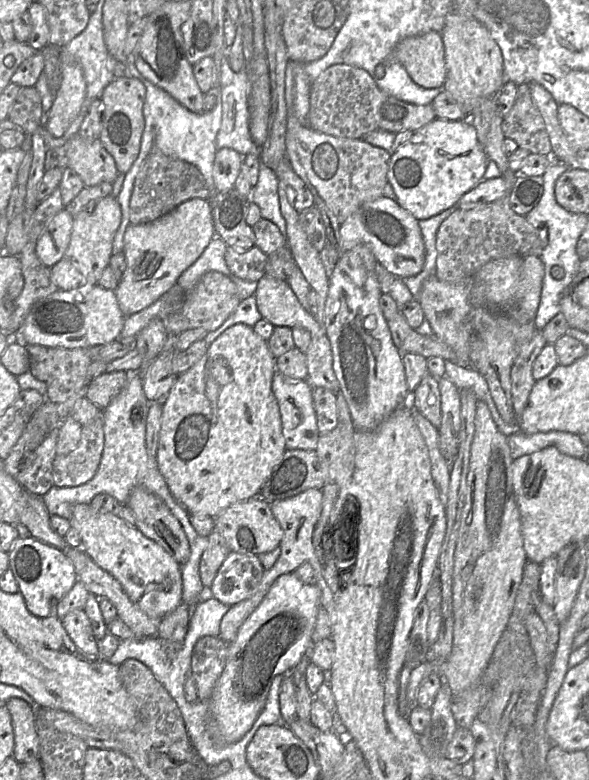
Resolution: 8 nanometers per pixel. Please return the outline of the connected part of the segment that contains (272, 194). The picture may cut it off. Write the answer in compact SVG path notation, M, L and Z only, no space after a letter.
M260 161L259 177L252 187L250 202L258 205L262 218L272 221L287 236L286 221L280 210L278 182L275 172Z

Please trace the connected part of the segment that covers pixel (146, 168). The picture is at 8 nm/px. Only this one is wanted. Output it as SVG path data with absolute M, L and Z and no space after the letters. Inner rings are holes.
M153 146L134 182L129 222L139 225L154 221L192 198L211 200L211 191L200 170L189 162L165 155Z

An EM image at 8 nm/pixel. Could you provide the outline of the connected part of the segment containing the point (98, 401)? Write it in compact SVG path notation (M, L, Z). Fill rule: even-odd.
M126 371L104 372L90 383L86 397L101 409L105 409L121 392L126 382Z

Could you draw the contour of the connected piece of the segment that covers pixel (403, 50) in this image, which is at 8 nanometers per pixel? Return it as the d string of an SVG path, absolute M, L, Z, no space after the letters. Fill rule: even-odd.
M431 31L400 40L390 57L376 67L378 78L385 75L390 62L400 63L419 86L442 88L446 81L446 63L441 32Z

